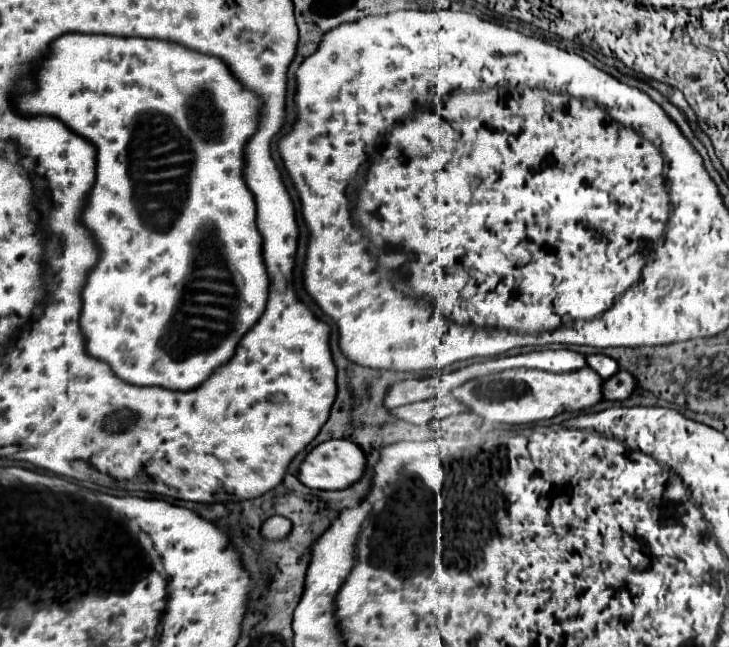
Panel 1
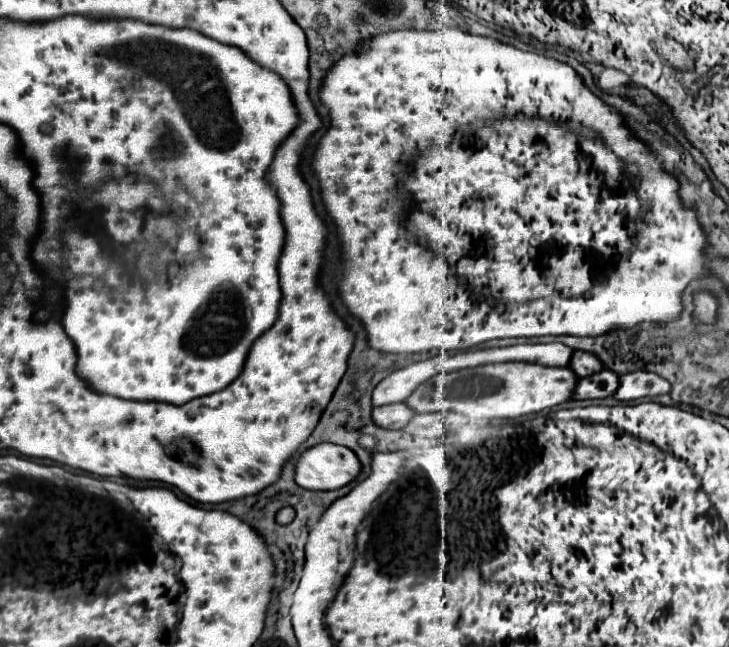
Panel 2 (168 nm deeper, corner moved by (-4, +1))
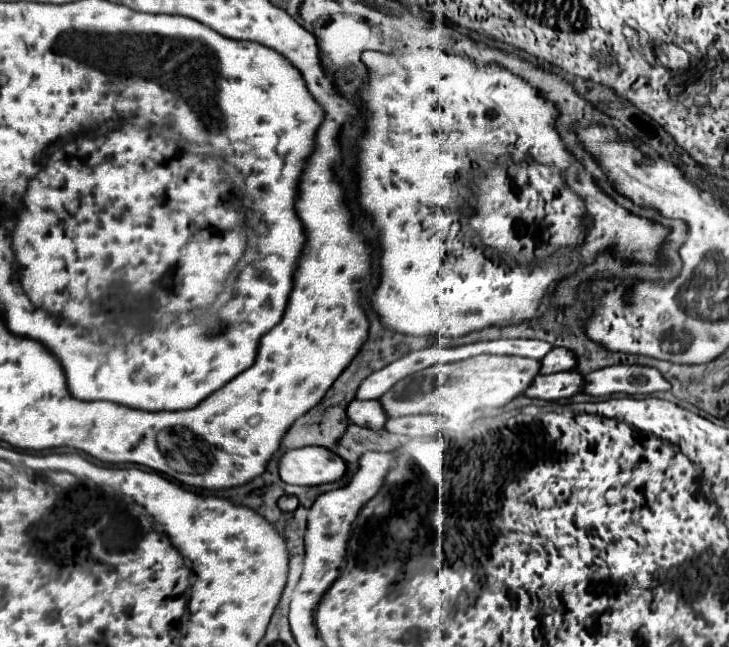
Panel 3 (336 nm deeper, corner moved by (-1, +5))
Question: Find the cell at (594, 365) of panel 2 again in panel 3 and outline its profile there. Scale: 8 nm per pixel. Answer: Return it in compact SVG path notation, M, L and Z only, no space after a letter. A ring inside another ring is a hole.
M553 348L543 360L541 374L573 370L575 366L577 366L577 360L573 360L573 352L565 352L565 348Z

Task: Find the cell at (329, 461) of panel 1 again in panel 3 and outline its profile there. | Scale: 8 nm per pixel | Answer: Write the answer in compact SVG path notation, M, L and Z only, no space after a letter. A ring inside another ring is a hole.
M303 446L287 450L279 464L279 476L287 484L317 486L339 480L347 470L345 460L321 446Z

